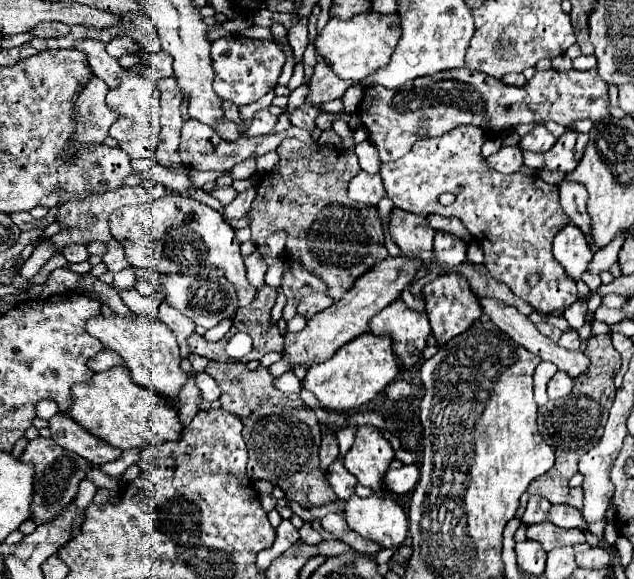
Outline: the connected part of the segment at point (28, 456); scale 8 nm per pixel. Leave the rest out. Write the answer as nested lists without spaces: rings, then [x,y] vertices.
[[[37,437],[33,441],[29,441],[29,445],[25,447],[23,455],[19,457],[23,463],[31,463],[35,467],[35,475],[33,475],[33,503],[31,503],[31,519],[37,525],[43,523],[51,523],[55,519],[59,519],[59,515],[71,505],[71,501],[77,495],[77,487],[81,483],[81,479],[85,477],[85,473],[89,471],[89,465],[83,457],[71,453],[71,451],[63,451],[63,447],[59,447],[53,439],[43,439]]]

